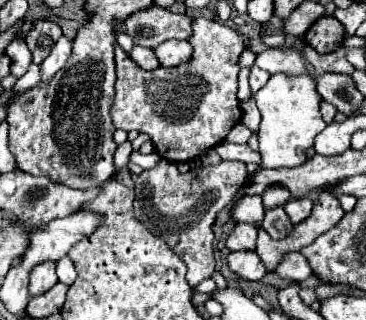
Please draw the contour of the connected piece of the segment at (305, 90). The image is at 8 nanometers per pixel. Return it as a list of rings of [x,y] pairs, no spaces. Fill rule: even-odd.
[[[282,73],[272,75],[270,81],[258,93],[254,93],[254,97],[262,115],[258,131],[258,149],[262,161],[260,164],[247,164],[248,172],[252,174],[258,169],[302,165],[308,159],[306,151],[314,145],[314,137],[326,127],[320,115],[322,97],[314,87],[312,75],[298,75],[298,77],[288,77]]]

